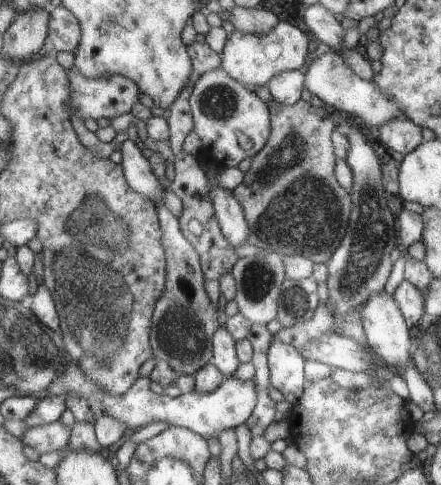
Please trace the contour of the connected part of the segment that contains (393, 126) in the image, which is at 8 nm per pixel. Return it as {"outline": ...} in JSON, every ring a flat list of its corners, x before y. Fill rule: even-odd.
{"outline":[[395,117,377,128,375,139,381,139,385,147,390,151,397,151,402,156,413,151,423,139,421,128,405,117]]}

